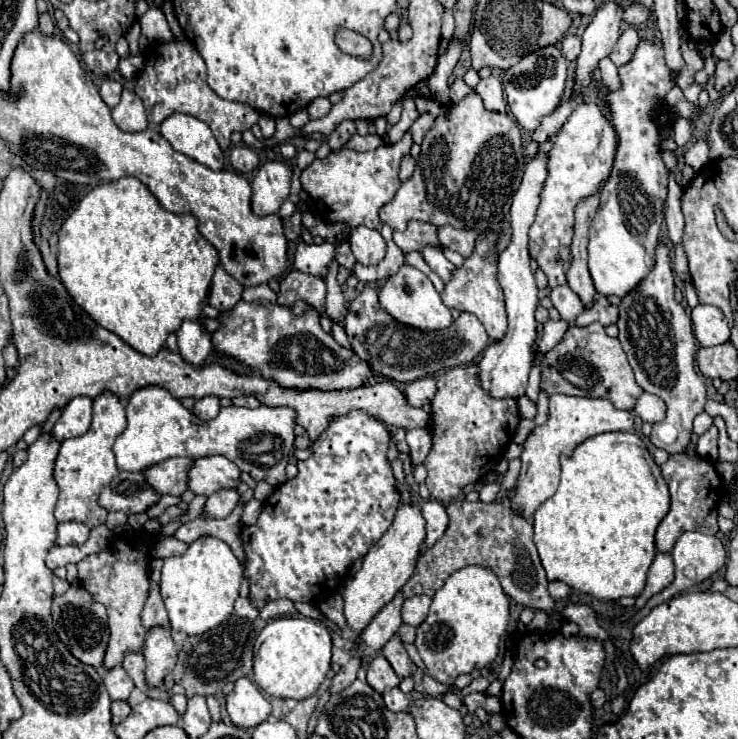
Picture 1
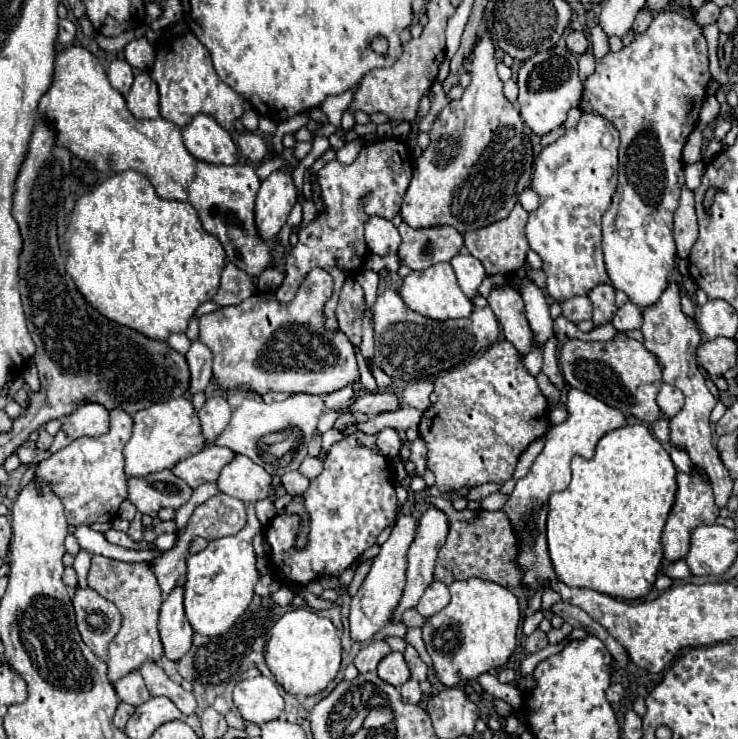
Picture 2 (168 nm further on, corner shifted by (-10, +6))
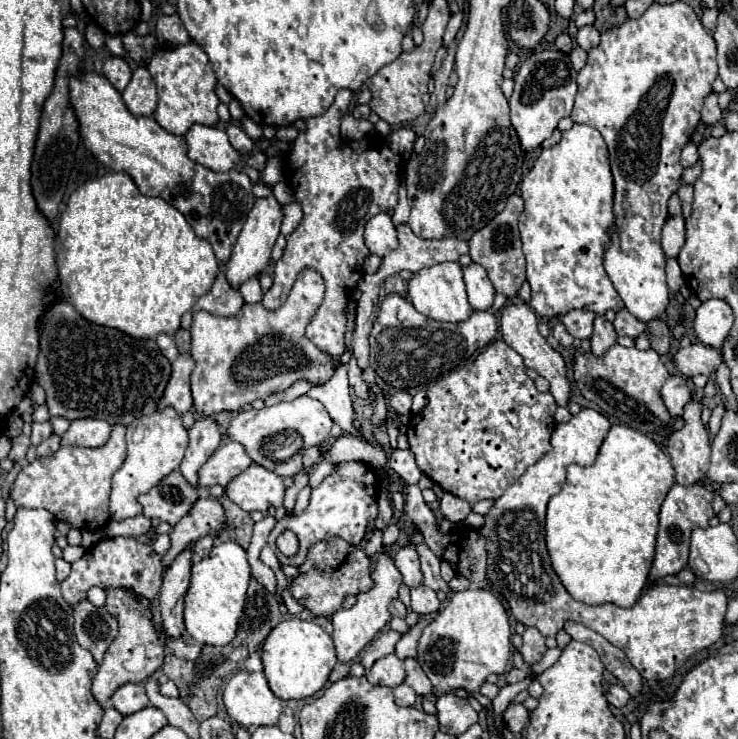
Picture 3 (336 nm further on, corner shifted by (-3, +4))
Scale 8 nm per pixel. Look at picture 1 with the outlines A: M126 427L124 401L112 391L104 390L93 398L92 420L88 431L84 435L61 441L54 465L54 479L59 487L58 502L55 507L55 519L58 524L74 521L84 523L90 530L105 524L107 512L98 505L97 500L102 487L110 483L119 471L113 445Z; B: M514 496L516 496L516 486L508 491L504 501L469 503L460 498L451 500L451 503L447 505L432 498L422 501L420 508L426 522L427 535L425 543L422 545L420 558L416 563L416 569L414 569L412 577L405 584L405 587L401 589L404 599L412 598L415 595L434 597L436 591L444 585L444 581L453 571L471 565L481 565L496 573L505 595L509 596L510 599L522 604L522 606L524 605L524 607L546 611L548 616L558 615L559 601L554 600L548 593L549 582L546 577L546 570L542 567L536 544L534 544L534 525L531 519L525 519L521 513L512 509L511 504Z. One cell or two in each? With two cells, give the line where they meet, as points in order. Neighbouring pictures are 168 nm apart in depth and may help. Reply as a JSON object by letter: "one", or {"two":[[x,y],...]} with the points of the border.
{"A":"one","B":{"two":[[446,505],[445,508],[449,520],[443,534],[421,552]]}}

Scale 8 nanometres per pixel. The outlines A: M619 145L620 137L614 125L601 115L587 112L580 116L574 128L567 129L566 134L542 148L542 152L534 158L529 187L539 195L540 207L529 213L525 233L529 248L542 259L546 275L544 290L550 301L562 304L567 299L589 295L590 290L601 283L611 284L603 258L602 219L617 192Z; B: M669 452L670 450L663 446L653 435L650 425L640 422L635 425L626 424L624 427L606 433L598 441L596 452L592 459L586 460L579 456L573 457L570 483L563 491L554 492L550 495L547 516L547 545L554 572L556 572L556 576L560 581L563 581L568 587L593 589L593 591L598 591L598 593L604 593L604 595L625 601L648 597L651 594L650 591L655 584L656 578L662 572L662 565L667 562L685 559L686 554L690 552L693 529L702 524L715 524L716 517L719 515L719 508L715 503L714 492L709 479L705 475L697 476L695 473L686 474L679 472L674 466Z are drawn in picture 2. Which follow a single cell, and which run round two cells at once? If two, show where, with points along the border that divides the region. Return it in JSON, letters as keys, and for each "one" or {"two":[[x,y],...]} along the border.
{"A":"one","B":{"two":[[679,472],[676,475],[676,489],[673,502],[660,537],[662,559],[664,562]]}}

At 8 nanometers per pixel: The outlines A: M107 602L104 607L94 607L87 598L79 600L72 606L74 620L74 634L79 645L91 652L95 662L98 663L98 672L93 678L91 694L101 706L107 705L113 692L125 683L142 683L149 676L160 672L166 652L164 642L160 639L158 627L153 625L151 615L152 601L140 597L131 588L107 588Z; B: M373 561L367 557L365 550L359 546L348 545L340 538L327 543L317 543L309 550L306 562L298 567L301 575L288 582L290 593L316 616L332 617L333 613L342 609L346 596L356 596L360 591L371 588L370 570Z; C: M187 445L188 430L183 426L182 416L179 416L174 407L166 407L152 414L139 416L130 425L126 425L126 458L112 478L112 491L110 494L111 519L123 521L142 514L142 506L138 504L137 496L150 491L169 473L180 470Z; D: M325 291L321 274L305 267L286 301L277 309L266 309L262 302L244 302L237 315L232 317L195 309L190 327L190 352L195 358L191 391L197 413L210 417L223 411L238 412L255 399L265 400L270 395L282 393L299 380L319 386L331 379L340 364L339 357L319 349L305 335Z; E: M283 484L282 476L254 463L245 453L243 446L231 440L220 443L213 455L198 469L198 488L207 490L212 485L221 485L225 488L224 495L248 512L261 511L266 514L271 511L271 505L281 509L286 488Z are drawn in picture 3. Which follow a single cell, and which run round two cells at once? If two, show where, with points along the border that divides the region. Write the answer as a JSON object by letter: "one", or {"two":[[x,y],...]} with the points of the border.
{"A":{"two":[[104,607],[117,621],[117,631],[106,648],[102,661],[98,664]]},"B":"one","C":"one","D":"one","E":{"two":[[253,463],[240,471],[225,487]]}}

